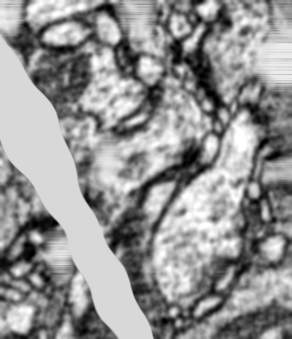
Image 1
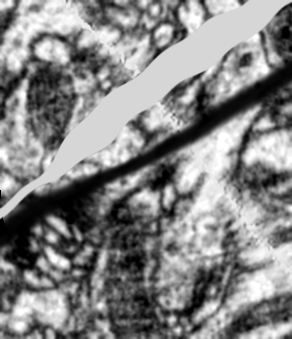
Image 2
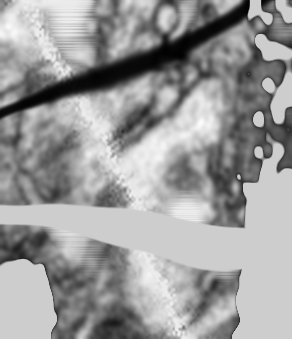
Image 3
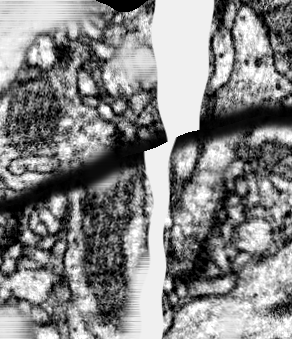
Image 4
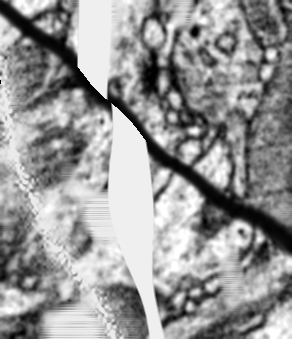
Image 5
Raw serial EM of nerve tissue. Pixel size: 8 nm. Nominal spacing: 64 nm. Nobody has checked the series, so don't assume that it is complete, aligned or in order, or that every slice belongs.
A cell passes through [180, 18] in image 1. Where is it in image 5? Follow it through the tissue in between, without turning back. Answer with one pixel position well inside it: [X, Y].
[153, 34]

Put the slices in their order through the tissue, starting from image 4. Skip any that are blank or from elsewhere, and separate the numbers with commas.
4, 2, 1, 3, 5

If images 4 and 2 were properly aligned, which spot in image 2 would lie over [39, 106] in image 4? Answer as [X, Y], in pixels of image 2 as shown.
[58, 93]

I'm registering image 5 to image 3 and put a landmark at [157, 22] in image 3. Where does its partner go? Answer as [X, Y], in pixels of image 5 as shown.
[147, 34]

